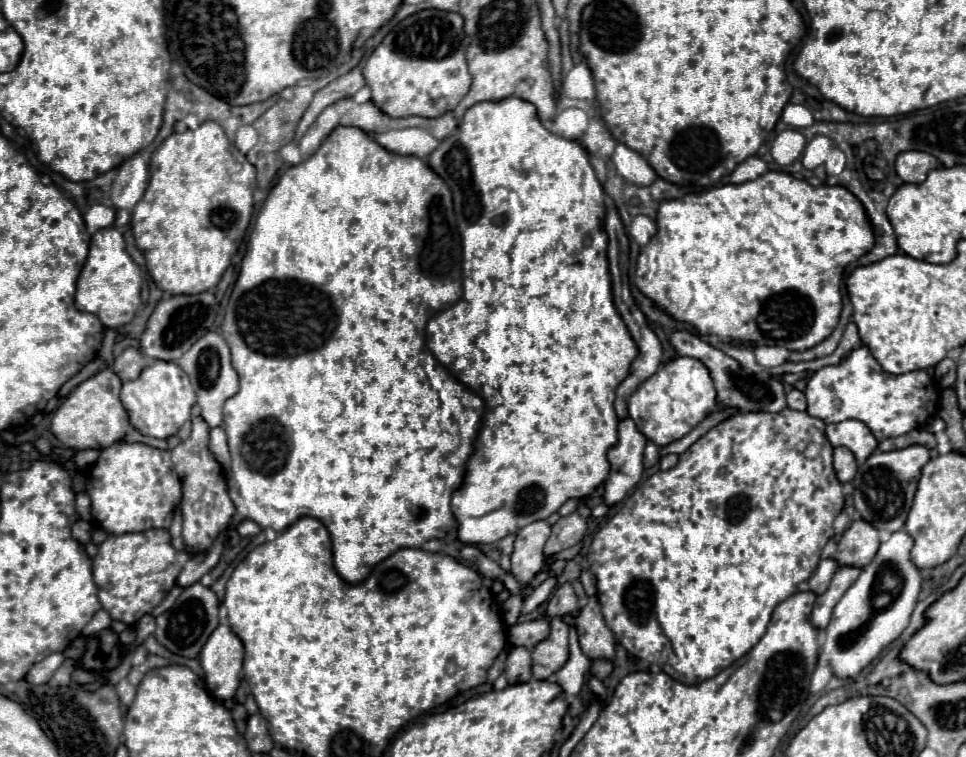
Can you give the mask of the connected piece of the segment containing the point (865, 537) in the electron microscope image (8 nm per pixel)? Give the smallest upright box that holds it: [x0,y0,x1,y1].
[832,520,880,568]

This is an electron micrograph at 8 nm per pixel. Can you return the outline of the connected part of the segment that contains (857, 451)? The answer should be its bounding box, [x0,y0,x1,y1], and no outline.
[826,420,878,464]

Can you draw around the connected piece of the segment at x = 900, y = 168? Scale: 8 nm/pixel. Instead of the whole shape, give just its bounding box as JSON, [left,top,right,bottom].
[896,150,940,184]

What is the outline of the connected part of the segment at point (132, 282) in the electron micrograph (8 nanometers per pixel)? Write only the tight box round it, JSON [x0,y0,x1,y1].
[76,228,142,328]

